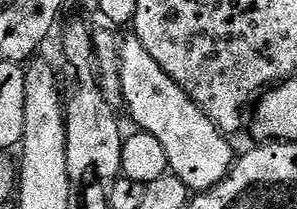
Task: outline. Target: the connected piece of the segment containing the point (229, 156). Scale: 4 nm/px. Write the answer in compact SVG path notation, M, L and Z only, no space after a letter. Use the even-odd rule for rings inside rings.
M127 36L127 40L123 39L118 45L118 86L120 100L126 103L126 108L134 119L133 127L152 134L160 141L160 146L164 146L164 154L168 154L169 171L176 178L180 178L180 182L184 182L184 186L191 193L206 192L229 174L235 162L236 151L226 141L229 140L227 133L221 132L212 122L212 118L208 118L208 114L204 114L204 110L200 110L200 106L196 106L196 102L192 102L192 98L188 98L188 94L184 94L184 90L180 90L180 86L176 86L176 82L172 82L168 74L164 74L164 70L160 70L156 58L152 58L152 54L144 50L137 36Z

